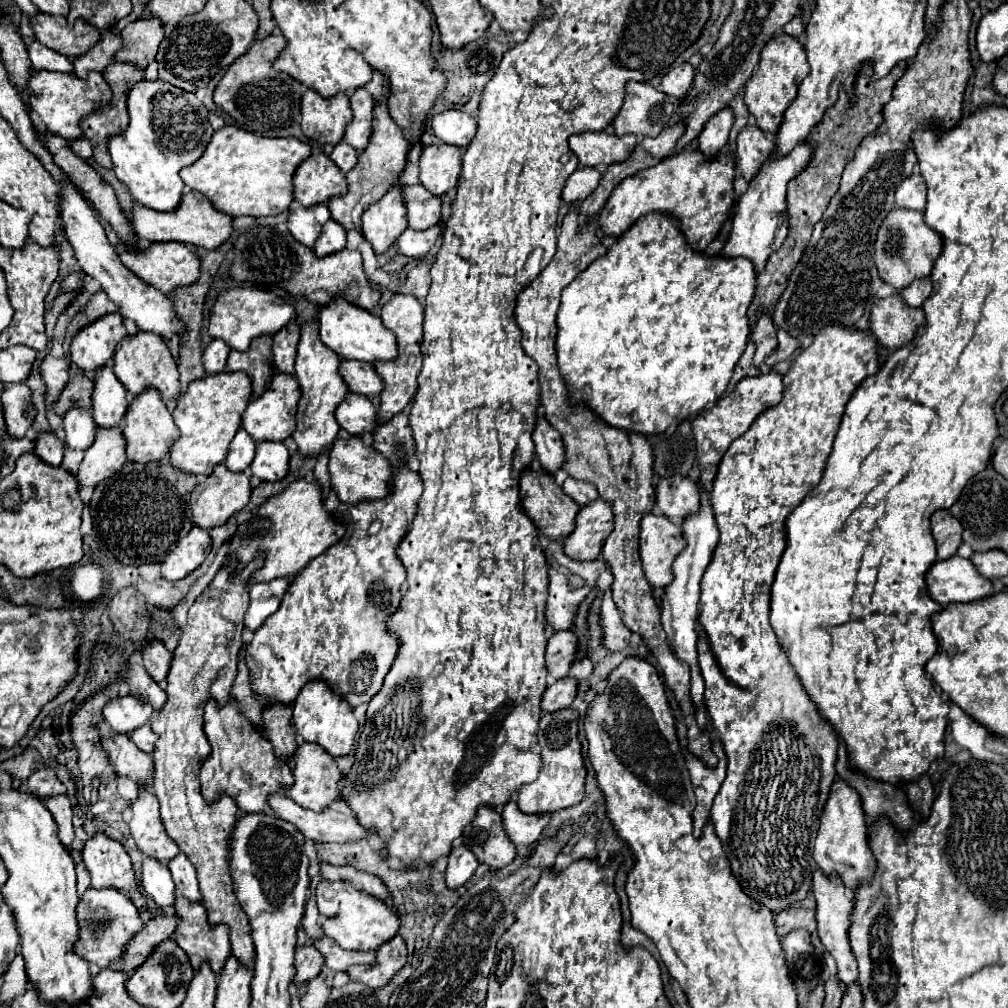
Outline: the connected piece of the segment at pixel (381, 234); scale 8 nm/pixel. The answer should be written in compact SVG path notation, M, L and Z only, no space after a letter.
M394 186L382 200L372 204L362 218L362 236L370 242L374 254L384 254L408 228L406 208L400 200L400 186Z

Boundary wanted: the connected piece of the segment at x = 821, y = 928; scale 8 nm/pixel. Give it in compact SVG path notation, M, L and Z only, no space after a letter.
M820 870L814 872L814 894L816 894L816 920L818 920L818 936L824 944L824 948L832 954L832 958L838 964L838 978L844 984L854 984L858 980L858 968L856 968L856 958L852 954L850 948L850 940L848 940L848 930L852 926L852 910L854 910L854 898L850 892L844 892L844 888L840 888L840 884L832 884L832 880L828 880L828 876L824 876Z

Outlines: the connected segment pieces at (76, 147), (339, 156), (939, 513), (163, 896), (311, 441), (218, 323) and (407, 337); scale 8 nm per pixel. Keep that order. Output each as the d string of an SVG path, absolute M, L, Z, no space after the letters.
M84 137L68 142L68 148L70 148L76 156L84 159L93 156L92 145L90 144L90 141Z
M338 142L332 152L330 152L330 160L346 174L348 170L352 170L356 166L356 158L358 158L358 152L346 144L346 142Z
M936 510L930 522L932 522L934 540L936 540L938 560L944 560L956 554L962 542L962 524L948 510Z
M144 858L142 860L142 888L148 896L154 898L158 906L162 908L172 906L174 882L170 878L170 870L166 868L166 864L154 858Z
M316 324L302 326L300 342L298 342L298 358L294 366L294 378L300 386L300 400L298 400L298 412L296 412L296 430L292 432L292 440L296 442L296 452L304 458L316 458L322 452L326 452L332 446L332 440L336 438L340 426L336 424L334 410L336 404L348 394L348 386L344 380L340 380L340 374L336 374L340 356L332 352L330 348L324 348L320 338L316 336Z
M232 288L218 294L210 312L208 334L210 338L224 340L232 350L244 352L250 346L252 338L258 338L262 334L274 334L280 326L288 324L288 320L294 320L294 316L296 312L292 304L286 304L276 294L262 292L256 288Z
M392 296L380 312L380 318L384 322L386 328L392 328L392 332L396 334L396 342L398 342L398 356L394 360L388 362L374 362L374 368L378 372L378 376L384 382L384 388L380 392L380 408L376 414L376 424L384 424L388 422L394 414L402 412L406 408L406 404L414 398L416 394L416 376L422 368L422 352L420 352L420 344L422 344L422 318L424 318L424 308L418 304L418 300L414 296Z

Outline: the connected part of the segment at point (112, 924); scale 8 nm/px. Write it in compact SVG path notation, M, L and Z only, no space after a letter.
M88 888L80 896L80 914L84 916L84 912L94 914L96 922L92 922L90 918L84 918L84 926L80 930L80 938L74 944L74 950L84 960L94 962L98 968L106 968L112 960L116 960L116 956L120 956L124 948L124 940L128 940L132 932L138 932L142 928L142 920L138 916L136 906L130 902L130 898L126 898L116 888L102 888L102 890Z

